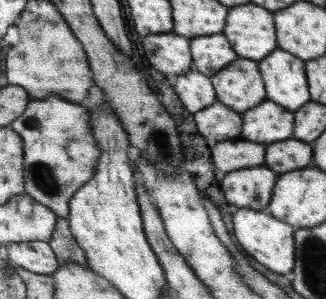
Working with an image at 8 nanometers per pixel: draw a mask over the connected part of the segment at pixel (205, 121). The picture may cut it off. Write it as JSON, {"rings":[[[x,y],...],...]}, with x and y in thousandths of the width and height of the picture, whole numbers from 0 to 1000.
{"rings":[[[669,338],[595,385],[604,431],[635,465],[641,492],[647,478],[721,465],[739,452],[745,391]]]}

